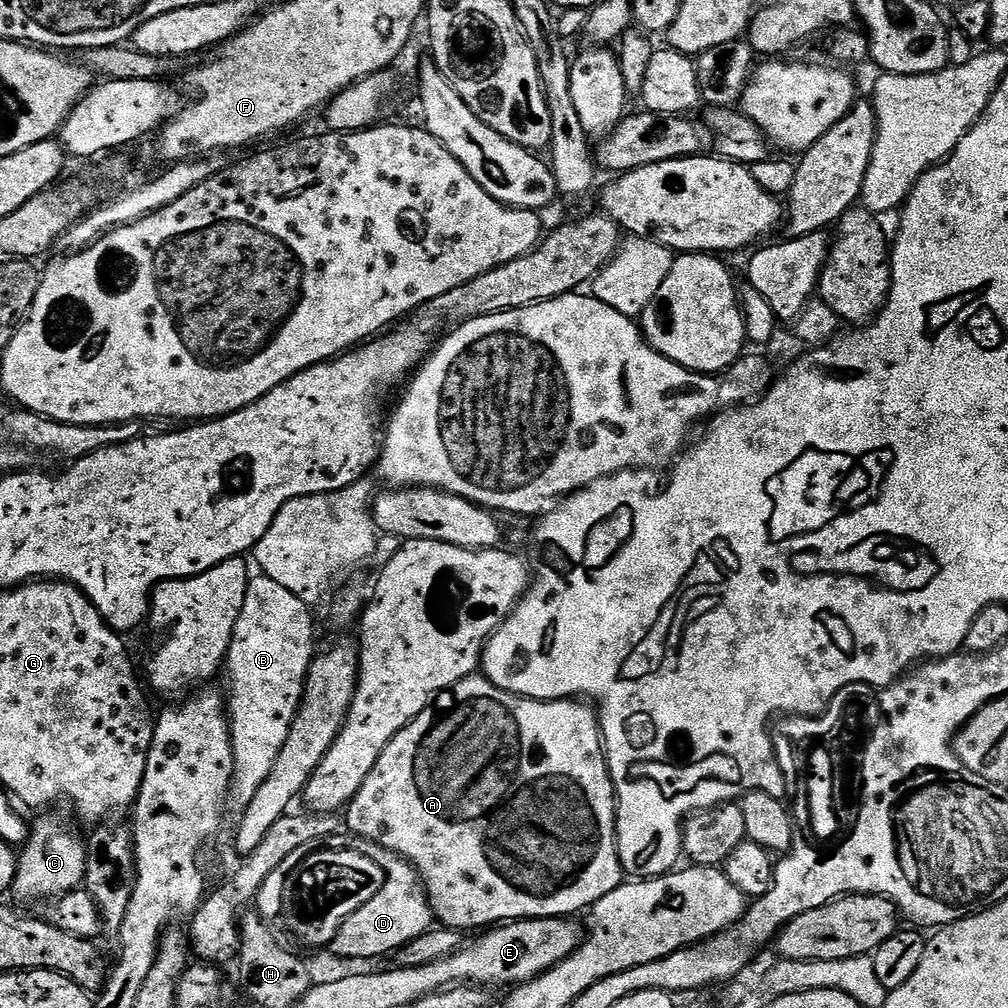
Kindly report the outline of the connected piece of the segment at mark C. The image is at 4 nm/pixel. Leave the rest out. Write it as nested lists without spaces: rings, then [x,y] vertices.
[[[44,816],[37,824],[31,825],[28,842],[18,856],[15,895],[24,900],[36,900],[39,896],[59,898],[83,885],[88,849],[85,841],[71,836],[71,832],[71,826],[56,816]]]

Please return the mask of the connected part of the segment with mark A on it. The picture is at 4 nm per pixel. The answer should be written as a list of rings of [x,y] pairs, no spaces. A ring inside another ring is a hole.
[[[483,674],[459,680],[452,688],[440,693],[382,750],[374,770],[362,782],[358,794],[346,809],[346,828],[356,836],[377,841],[397,857],[404,857],[418,871],[427,888],[435,919],[445,928],[488,930],[514,920],[547,920],[572,918],[575,912],[591,909],[598,898],[606,898],[625,879],[620,865],[620,848],[616,845],[616,786],[608,773],[606,748],[602,743],[597,713],[579,699],[532,700],[515,696],[489,682]]]

